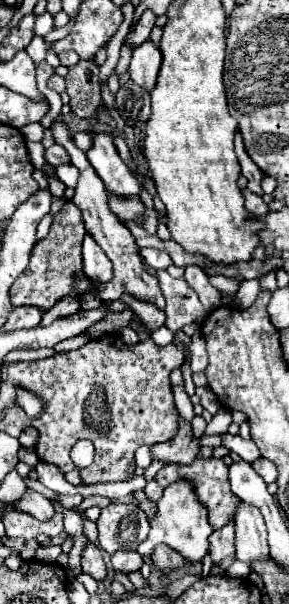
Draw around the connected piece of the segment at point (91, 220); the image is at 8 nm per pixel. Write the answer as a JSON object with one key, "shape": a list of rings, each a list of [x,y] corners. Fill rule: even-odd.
{"shape":[[[62,118],[54,120],[52,122],[52,134],[56,138],[56,144],[64,146],[72,158],[72,164],[80,170],[80,180],[78,180],[78,186],[76,186],[76,194],[72,198],[72,202],[82,210],[82,220],[84,220],[84,226],[86,226],[86,232],[98,242],[98,246],[106,252],[106,256],[112,260],[114,264],[114,278],[106,284],[100,284],[98,288],[98,296],[102,300],[118,300],[124,292],[126,294],[132,294],[134,298],[138,300],[146,300],[146,302],[154,302],[158,308],[165,308],[166,301],[160,288],[158,288],[158,278],[156,276],[150,276],[146,270],[144,270],[144,264],[142,264],[142,258],[138,254],[138,246],[134,242],[134,236],[130,234],[130,230],[110,212],[108,208],[108,196],[106,196],[106,188],[104,188],[104,182],[98,178],[98,174],[94,172],[94,168],[90,166],[86,154],[82,150],[78,150],[70,138],[70,132],[68,132],[68,126]]]}

